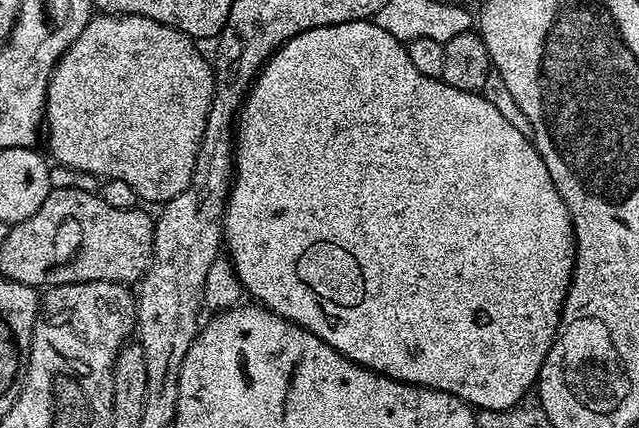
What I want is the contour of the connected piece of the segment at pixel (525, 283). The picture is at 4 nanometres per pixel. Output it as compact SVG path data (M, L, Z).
M372 19L367 21L347 21L337 25L326 27L314 27L310 31L302 31L284 42L267 61L260 67L252 88L248 90L244 103L240 107L238 120L234 126L234 176L232 178L232 190L228 192L228 199L224 207L224 234L223 244L226 246L227 256L232 262L234 271L238 275L243 292L248 293L253 302L259 303L272 312L300 325L306 331L318 335L334 351L342 356L349 357L354 363L362 367L372 369L376 373L395 381L405 381L408 385L421 385L427 389L446 391L458 399L465 401L467 405L481 409L510 409L525 400L528 388L537 384L542 363L550 351L550 347L556 341L556 335L560 332L560 323L564 312L564 300L568 294L568 288L572 282L572 272L576 266L576 236L570 219L570 211L558 195L554 187L554 179L550 179L550 171L546 171L546 163L538 152L531 137L522 135L480 93L470 91L458 91L458 87L450 87L439 77L427 77L410 63L410 55L407 48L389 32L378 27Z

